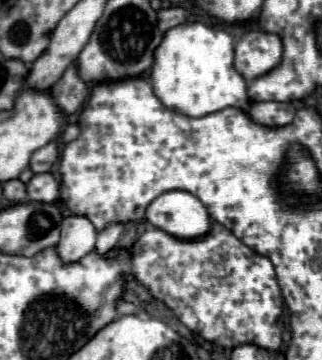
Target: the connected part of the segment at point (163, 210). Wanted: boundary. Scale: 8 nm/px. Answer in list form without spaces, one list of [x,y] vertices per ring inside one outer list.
[[[167,191],[147,207],[147,221],[171,237],[199,239],[211,229],[211,217],[199,199],[187,191]]]

